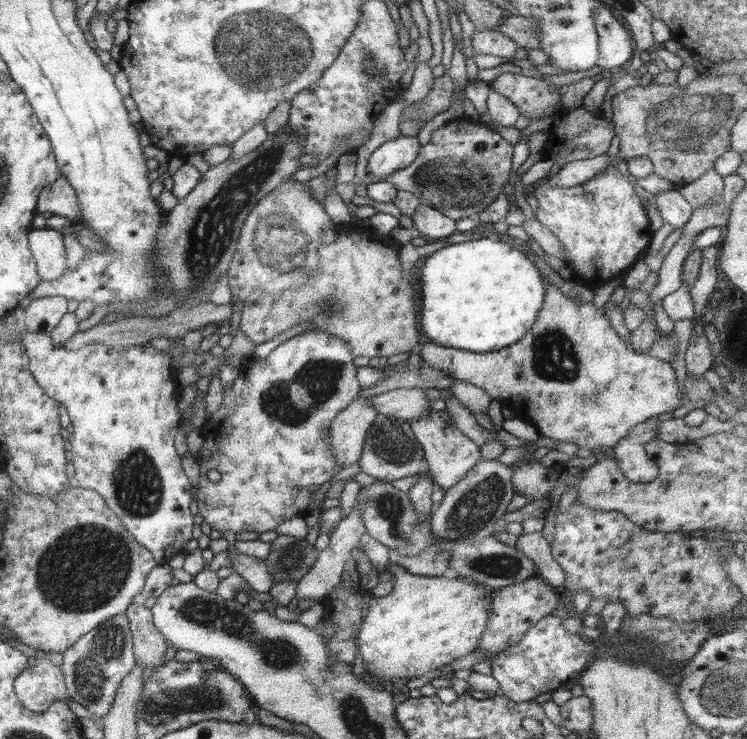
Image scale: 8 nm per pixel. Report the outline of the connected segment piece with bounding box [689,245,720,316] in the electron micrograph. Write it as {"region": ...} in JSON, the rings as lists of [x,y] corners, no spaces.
{"region":[[[720,245],[710,246],[710,248],[702,249],[702,264],[696,283],[689,288],[689,294],[694,301],[695,311],[698,316],[702,315],[702,310],[707,302],[711,300],[711,296],[716,290],[718,282],[718,262]]]}

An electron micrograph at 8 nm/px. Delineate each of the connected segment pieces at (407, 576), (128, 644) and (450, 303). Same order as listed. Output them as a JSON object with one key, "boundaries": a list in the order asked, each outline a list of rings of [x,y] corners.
{"boundaries":[[[[394,562],[388,566],[388,571],[396,578],[391,592],[382,597],[373,596],[371,598],[368,610],[366,610],[366,616],[364,616],[363,627],[359,628],[357,632],[358,648],[361,650],[362,658],[366,663],[365,674],[374,676],[375,680],[383,685],[384,682],[391,682],[392,678],[416,678],[426,674],[426,672],[430,672],[430,670],[450,665],[453,660],[460,658],[460,656],[466,656],[479,647],[479,640],[483,636],[483,632],[487,630],[488,622],[490,622],[491,590],[494,588],[478,583],[473,579],[455,576],[451,573],[445,576],[416,576],[415,573],[408,572],[407,569]]],[[[125,613],[104,620],[80,637],[66,652],[62,653],[61,668],[66,677],[67,692],[71,699],[90,712],[90,718],[108,715],[120,683],[137,663],[134,654],[133,634]]],[[[477,236],[472,240],[468,240],[468,242],[450,244],[446,248],[442,248],[442,250],[438,250],[434,254],[424,257],[423,261],[419,263],[418,269],[417,283],[419,292],[424,293],[424,300],[422,301],[419,316],[422,316],[426,342],[433,342],[433,344],[442,347],[463,349],[464,351],[478,353],[500,351],[501,349],[511,347],[512,344],[516,344],[531,330],[535,324],[535,320],[538,318],[540,310],[543,308],[544,301],[547,300],[547,282],[544,282],[544,278],[539,272],[538,267],[523,252],[520,252],[520,250],[512,249],[512,246],[505,244],[503,241],[496,241],[488,236]]]]}

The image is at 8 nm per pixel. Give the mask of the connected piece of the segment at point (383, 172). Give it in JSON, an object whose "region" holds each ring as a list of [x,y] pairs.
{"region":[[[400,135],[384,142],[370,156],[366,174],[384,178],[414,163],[422,146],[416,136]]]}

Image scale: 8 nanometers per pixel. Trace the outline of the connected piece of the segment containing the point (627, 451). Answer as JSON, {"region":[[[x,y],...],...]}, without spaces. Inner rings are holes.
{"region":[[[654,417],[632,427],[625,438],[613,447],[613,455],[620,460],[620,468],[624,468],[624,476],[628,476],[628,480],[652,482],[658,476],[656,464],[650,462],[644,446],[646,442],[658,438],[660,423],[658,417]]]}

